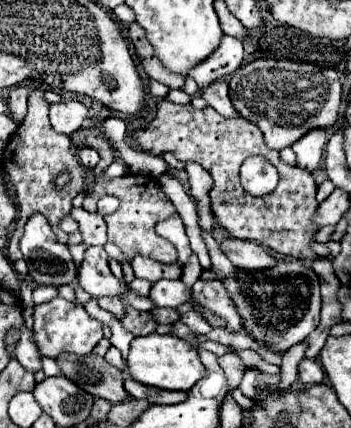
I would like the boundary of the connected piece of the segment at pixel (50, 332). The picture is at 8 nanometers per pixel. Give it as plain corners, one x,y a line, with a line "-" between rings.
54,297
48,303
34,307
34,339
44,357
56,359
60,353
76,353
88,355
98,345
102,335
102,323
92,319
82,305
70,303
62,297

